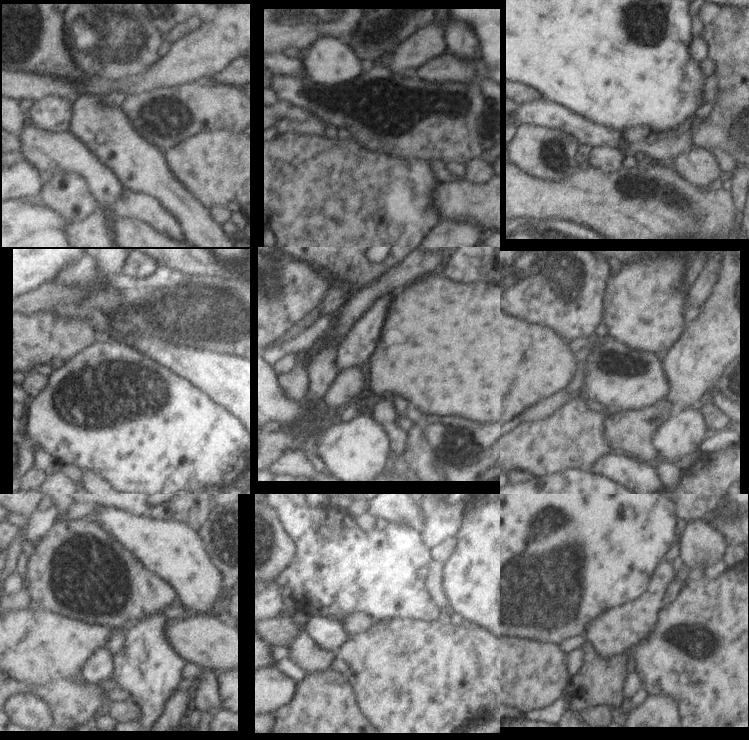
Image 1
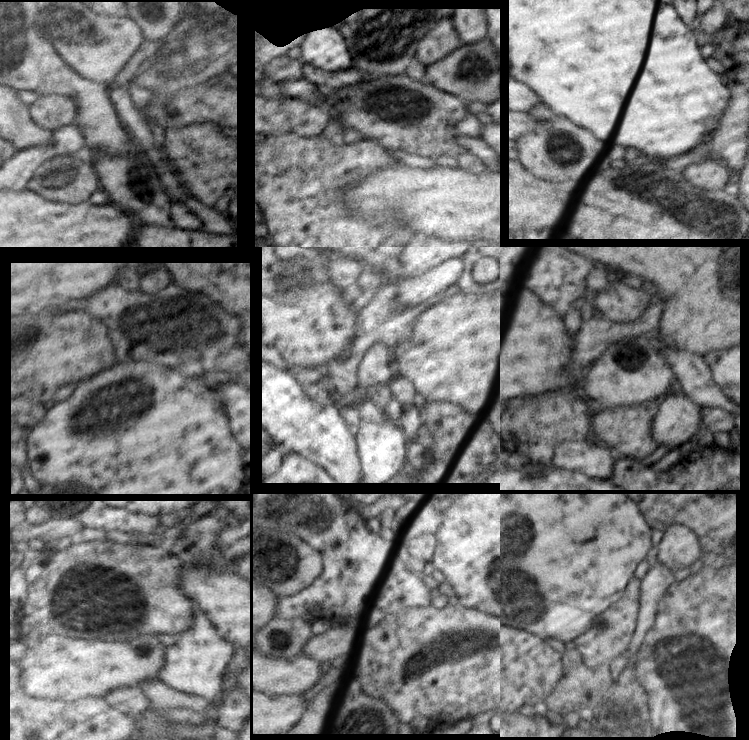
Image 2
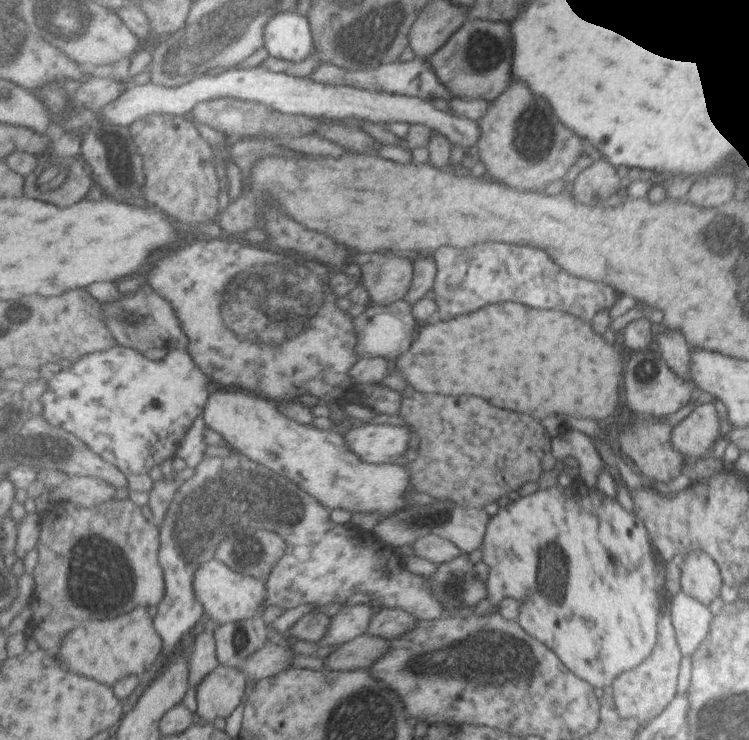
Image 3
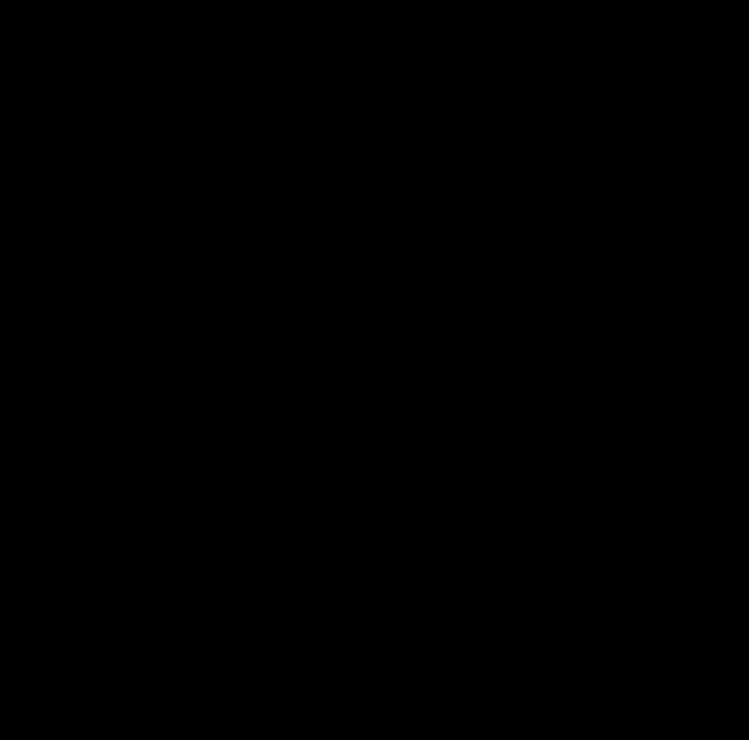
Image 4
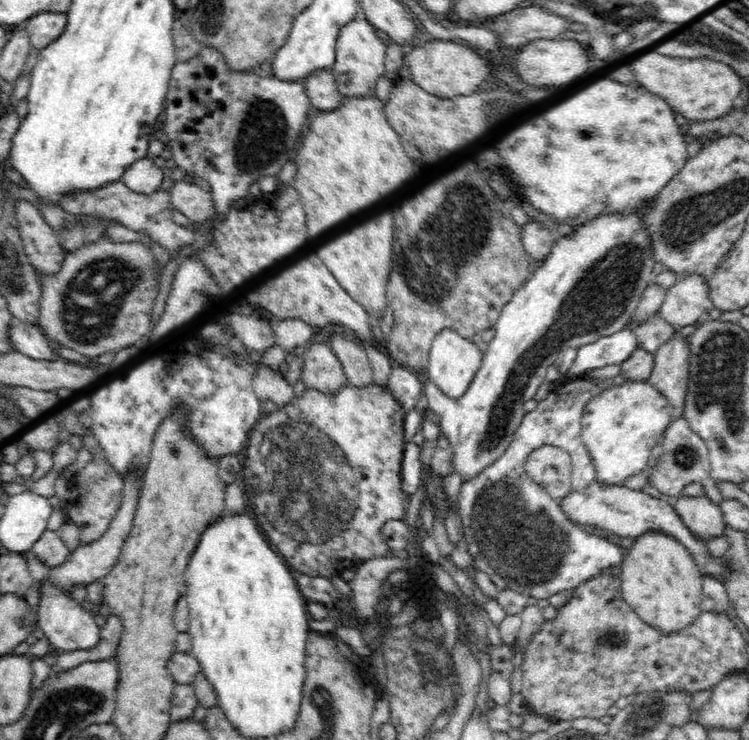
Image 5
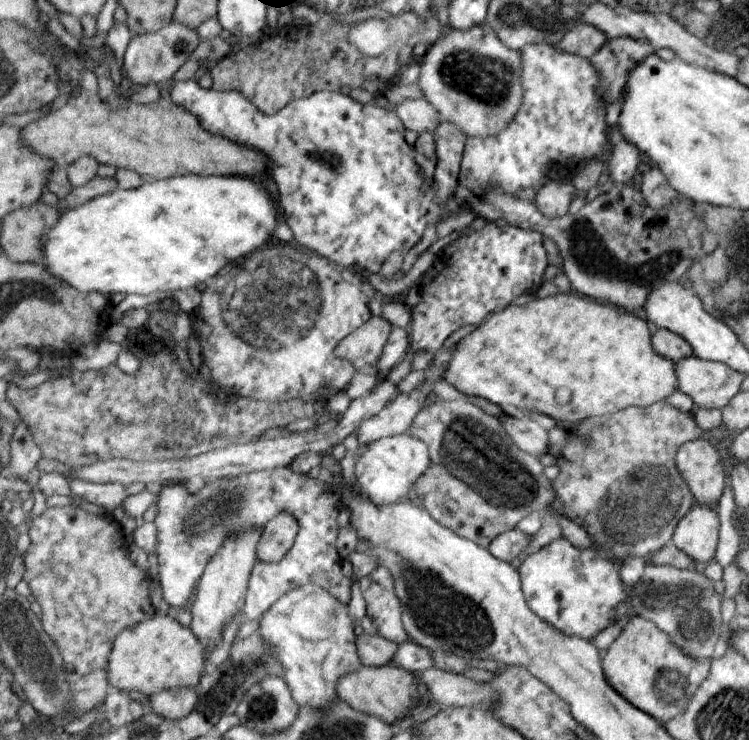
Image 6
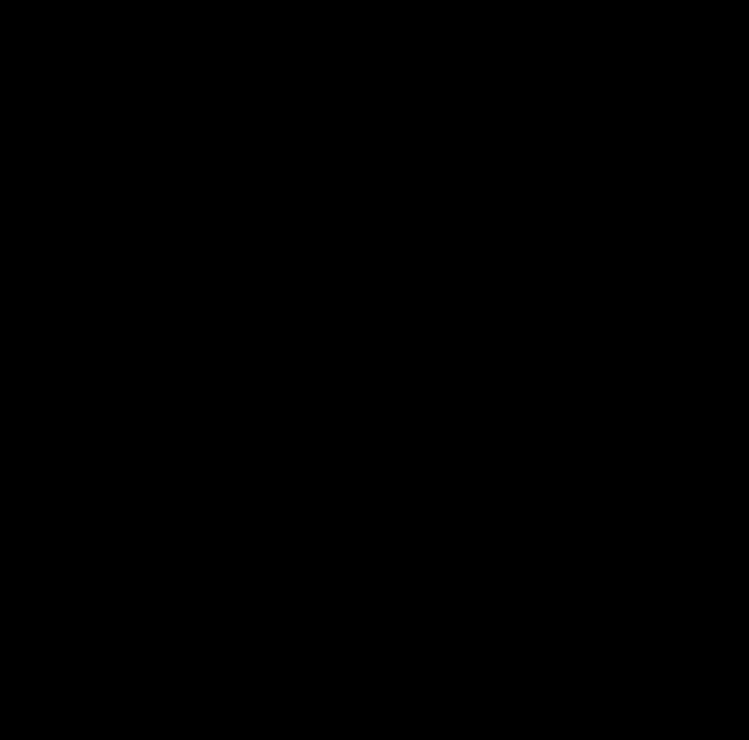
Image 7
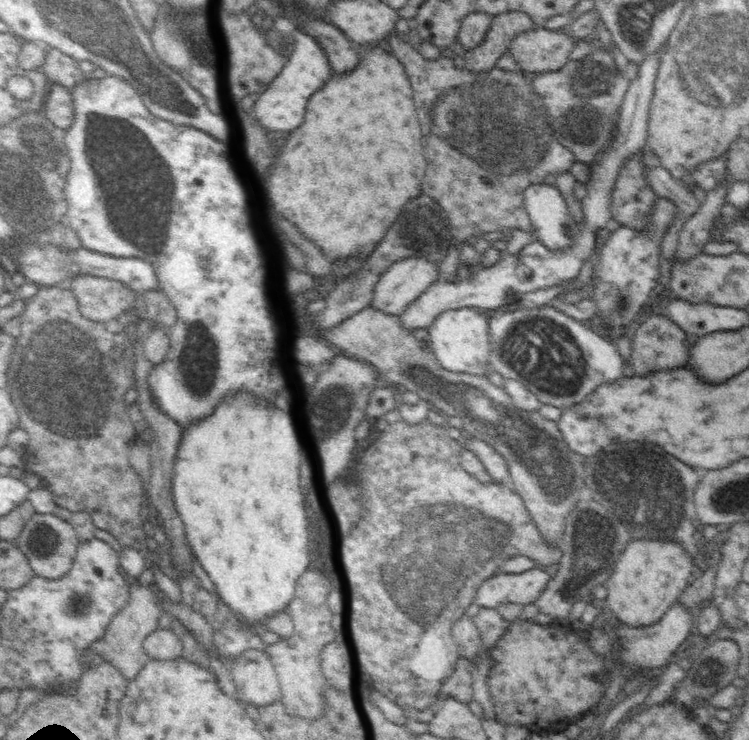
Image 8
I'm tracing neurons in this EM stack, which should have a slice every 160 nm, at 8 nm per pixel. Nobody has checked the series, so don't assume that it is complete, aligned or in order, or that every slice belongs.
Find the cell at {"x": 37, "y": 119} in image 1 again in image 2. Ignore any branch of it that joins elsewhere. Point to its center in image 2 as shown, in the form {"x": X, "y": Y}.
{"x": 53, "y": 112}

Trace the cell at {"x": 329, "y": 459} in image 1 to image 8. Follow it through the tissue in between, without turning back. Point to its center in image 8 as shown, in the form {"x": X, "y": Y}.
{"x": 460, "y": 339}

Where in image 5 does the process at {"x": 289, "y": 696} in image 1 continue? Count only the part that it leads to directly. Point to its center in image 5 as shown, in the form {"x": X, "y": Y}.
{"x": 705, "y": 518}

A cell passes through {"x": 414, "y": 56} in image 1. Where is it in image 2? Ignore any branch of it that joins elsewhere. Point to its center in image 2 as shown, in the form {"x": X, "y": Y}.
{"x": 444, "y": 38}

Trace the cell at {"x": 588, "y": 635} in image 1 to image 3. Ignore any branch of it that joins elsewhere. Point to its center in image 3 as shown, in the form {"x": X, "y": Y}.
{"x": 639, "y": 696}

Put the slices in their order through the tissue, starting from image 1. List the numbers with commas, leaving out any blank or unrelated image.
1, 2, 3, 5, 6, 8

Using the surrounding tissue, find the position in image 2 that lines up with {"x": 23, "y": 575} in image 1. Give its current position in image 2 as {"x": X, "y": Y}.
{"x": 29, "y": 598}

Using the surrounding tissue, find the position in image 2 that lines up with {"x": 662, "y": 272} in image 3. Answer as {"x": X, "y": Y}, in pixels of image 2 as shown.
{"x": 646, "y": 254}

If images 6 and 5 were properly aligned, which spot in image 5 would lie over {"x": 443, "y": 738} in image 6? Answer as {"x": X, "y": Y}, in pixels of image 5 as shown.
{"x": 739, "y": 277}

